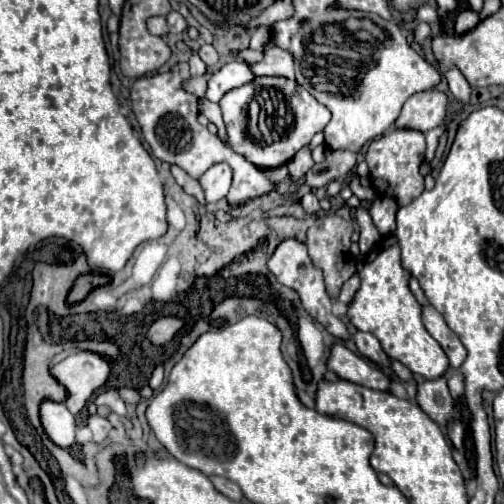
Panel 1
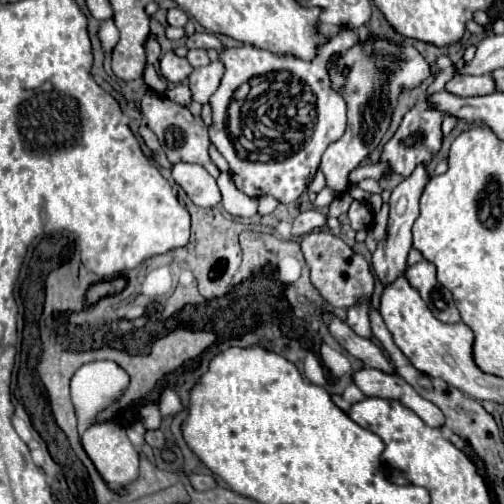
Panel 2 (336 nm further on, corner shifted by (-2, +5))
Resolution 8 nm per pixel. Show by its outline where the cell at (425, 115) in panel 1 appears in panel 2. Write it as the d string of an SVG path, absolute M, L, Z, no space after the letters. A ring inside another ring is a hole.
M455 75L445 89L459 97L473 97L473 95L491 95L497 91L495 81L491 75Z

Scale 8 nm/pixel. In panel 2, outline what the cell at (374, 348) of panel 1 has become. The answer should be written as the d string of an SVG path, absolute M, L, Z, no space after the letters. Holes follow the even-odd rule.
M363 297L359 299L361 303L355 303L353 307L347 309L347 325L361 337L371 337L371 323L369 323L369 303L371 299Z

